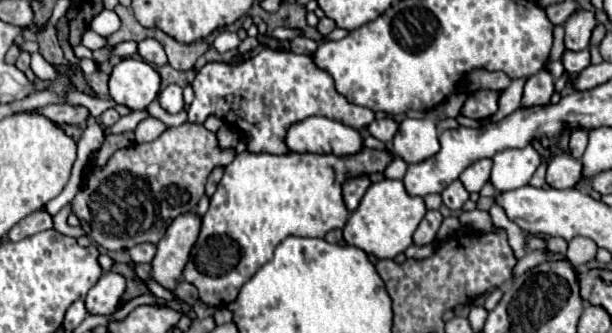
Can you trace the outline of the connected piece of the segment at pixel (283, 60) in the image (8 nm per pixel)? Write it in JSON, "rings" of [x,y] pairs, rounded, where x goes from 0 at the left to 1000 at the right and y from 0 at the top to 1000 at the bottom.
{"rings":[[[430,150],[423,168],[410,174],[407,186],[397,186],[391,198],[374,198],[368,186],[338,186],[332,204],[322,210],[312,258],[319,270],[319,300],[309,318],[309,366],[332,372],[342,342],[358,348],[368,366],[381,372],[394,402],[400,402],[407,456],[443,456],[443,462],[469,456],[469,438],[462,426],[466,390],[479,366],[498,360],[505,348],[531,348],[531,354],[560,366],[577,384],[593,384],[593,378],[606,372],[613,354],[613,342],[603,324],[580,318],[580,312],[560,300],[560,288],[554,288],[554,276],[547,276],[541,228],[534,228],[534,216],[528,216],[528,210],[515,204],[515,192],[508,192],[508,168],[489,168],[479,156]]]}

